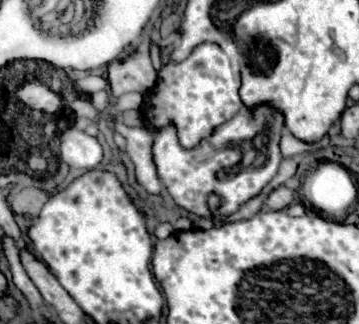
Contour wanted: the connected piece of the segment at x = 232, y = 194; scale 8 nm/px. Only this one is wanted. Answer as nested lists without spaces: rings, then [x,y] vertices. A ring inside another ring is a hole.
[[[261,104],[253,112],[237,114],[193,150],[181,148],[175,128],[167,126],[153,132],[153,162],[175,204],[191,214],[215,220],[233,214],[271,182],[283,158],[279,150],[283,130],[285,116],[269,108],[269,104]]]

